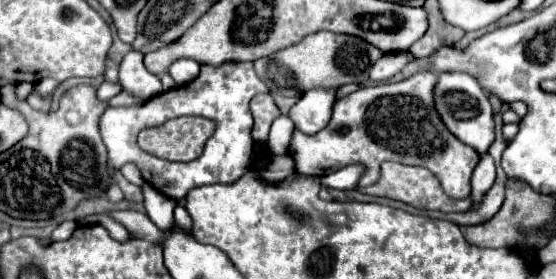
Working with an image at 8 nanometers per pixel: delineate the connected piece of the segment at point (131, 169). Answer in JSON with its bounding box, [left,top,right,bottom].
[120,164,144,186]

